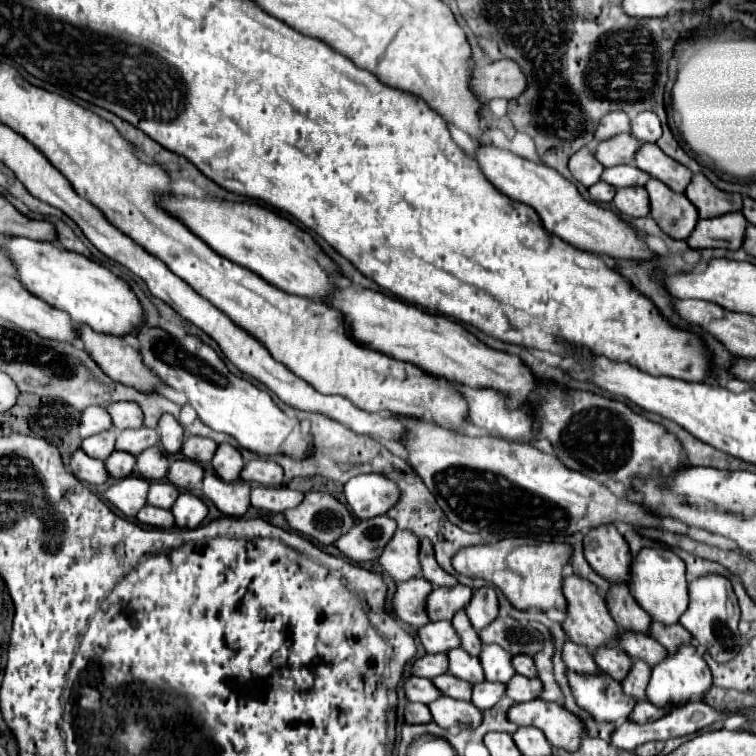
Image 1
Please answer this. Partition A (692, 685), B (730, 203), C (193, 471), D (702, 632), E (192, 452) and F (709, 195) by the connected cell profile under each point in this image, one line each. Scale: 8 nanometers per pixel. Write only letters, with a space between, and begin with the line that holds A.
A
B F
C
D
E

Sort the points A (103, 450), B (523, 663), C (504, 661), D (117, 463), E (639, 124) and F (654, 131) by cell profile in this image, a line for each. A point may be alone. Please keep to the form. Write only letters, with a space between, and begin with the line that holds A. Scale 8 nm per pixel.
A
B
C
D
E F

